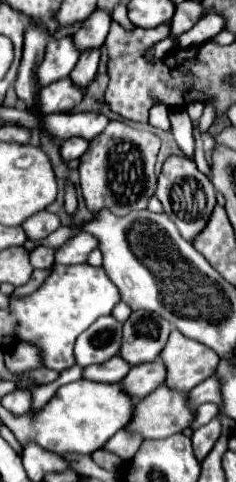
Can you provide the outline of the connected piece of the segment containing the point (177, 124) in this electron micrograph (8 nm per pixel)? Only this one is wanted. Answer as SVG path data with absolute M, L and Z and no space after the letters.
M184 109L180 111L170 111L170 121L172 121L172 135L184 155L188 159L194 159L194 135L192 135L192 121Z

